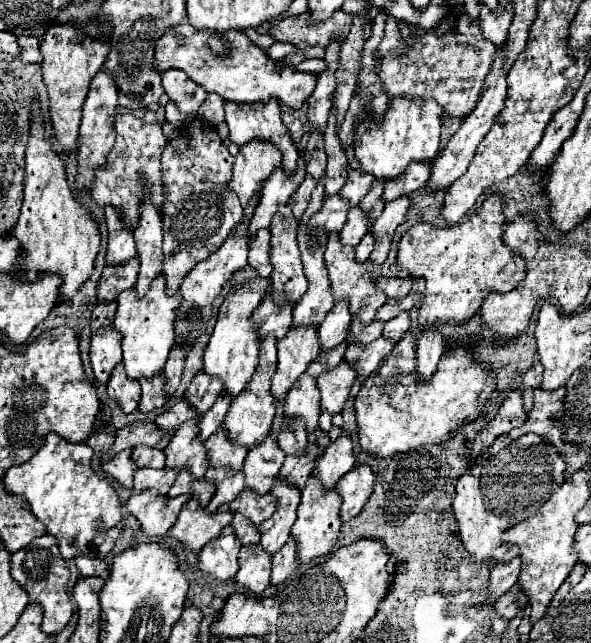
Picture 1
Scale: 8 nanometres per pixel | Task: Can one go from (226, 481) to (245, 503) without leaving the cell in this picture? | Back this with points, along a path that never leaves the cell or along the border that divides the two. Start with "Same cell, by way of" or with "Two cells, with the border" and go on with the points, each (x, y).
Two cells, with the border (224, 507), (226, 504), (231, 504), (239, 496), (239, 493), (241, 493), (241, 491), (246, 488)

